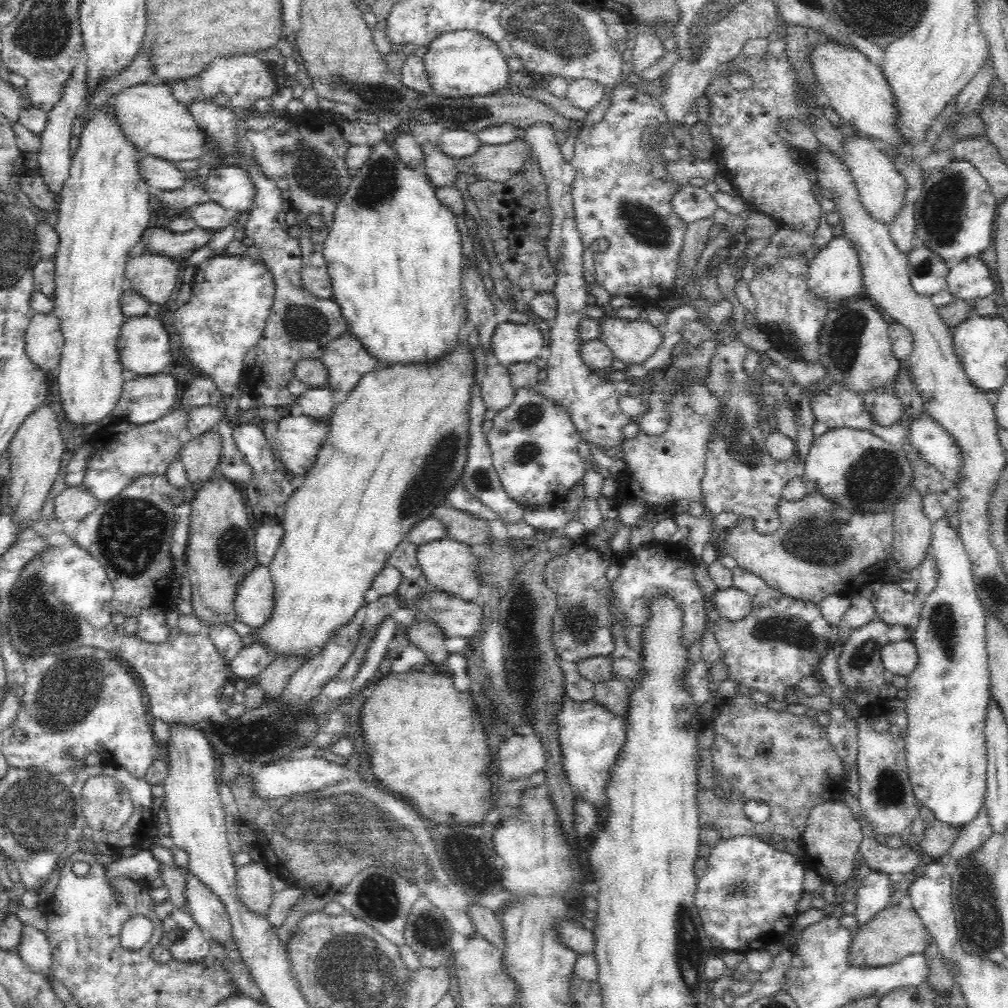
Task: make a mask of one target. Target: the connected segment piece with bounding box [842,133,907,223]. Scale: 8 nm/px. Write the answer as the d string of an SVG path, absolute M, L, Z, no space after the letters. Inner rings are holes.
M857 133L852 136L844 136L842 151L844 151L842 159L854 178L864 208L873 218L889 223L894 212L898 212L900 204L904 204L904 190L907 186L905 178L892 164L890 157L874 146L872 138Z

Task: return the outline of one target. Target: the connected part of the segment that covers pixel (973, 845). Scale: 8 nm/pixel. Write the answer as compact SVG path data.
M982 807L975 819L958 833L954 844L950 847L951 862L970 858L972 853L977 853L982 848L992 833L986 807Z

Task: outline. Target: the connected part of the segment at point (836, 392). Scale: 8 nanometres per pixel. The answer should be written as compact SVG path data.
M833 384L811 402L815 420L824 422L830 429L853 428L869 430L876 421L866 411L862 394Z

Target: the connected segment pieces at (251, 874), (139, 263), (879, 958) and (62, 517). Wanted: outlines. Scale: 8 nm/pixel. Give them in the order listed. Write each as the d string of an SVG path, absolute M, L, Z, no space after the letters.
M250 860L240 863L235 874L240 902L248 911L266 918L273 901L271 876L263 861Z
M142 249L140 256L132 256L125 268L127 287L121 298L121 309L125 319L146 315L151 304L164 304L178 289L181 272L178 262L159 252Z
M889 905L881 910L868 924L853 932L849 959L858 966L888 966L913 954L924 954L933 936L925 927L920 915L909 907Z
M84 485L72 488L66 487L54 498L55 518L60 525L70 518L80 522L98 506L98 500L92 496L92 493L86 491Z

